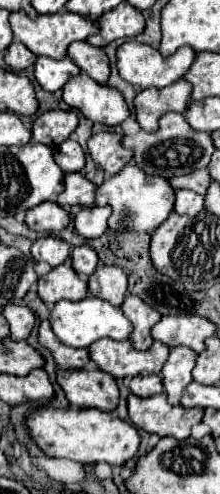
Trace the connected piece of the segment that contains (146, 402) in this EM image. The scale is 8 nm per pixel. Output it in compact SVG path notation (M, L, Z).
M159 393L149 399L139 399L137 395L129 395L129 419L135 427L157 433L159 437L171 435L175 439L185 439L191 435L191 427L201 423L203 409L183 409L181 405L169 405L167 395Z

